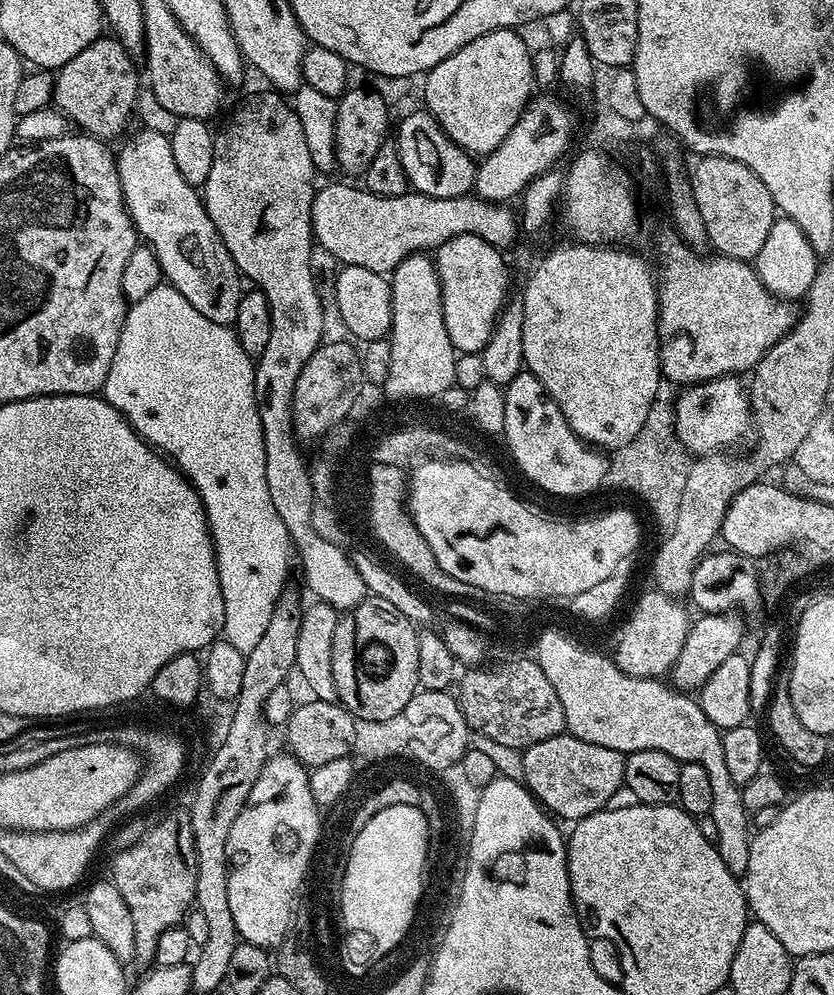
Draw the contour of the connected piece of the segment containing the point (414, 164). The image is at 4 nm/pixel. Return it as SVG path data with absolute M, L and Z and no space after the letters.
M421 110L421 112L412 112L409 116L404 116L400 120L400 125L395 125L394 143L396 153L402 162L402 170L408 179L408 186L411 191L421 192L430 198L458 198L467 196L473 191L476 180L477 161L471 152L465 148L459 148L452 139L442 130L442 126L432 116L431 112Z

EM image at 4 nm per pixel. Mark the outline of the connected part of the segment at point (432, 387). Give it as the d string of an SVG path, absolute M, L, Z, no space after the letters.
M431 255L407 256L390 274L392 286L392 331L390 333L390 374L384 379L384 395L392 400L424 400L427 396L436 398L443 388L455 385L456 347L446 334L446 322L442 318L442 290Z

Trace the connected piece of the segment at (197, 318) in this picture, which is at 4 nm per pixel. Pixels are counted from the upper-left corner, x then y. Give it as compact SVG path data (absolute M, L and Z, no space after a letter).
M162 282L146 298L137 304L131 305L124 315L124 325L118 338L118 348L114 350L114 360L110 362L110 374L106 374L106 382L102 389L102 399L114 410L118 410L146 443L151 444L157 452L163 454L196 489L204 507L204 517L208 520L208 533L212 536L212 545L216 551L216 569L218 582L222 586L222 602L224 603L224 631L223 639L228 640L235 650L247 653L254 650L254 646L261 640L266 625L270 623L270 614L274 614L274 606L280 600L280 595L286 591L284 584L288 580L288 567L294 564L294 545L288 536L286 522L278 518L278 510L274 510L274 502L270 502L270 486L266 486L266 450L262 438L262 422L258 418L258 406L254 394L254 378L256 366L253 357L242 350L235 331L226 325L210 322L205 315L200 314L182 296L176 288L167 282Z

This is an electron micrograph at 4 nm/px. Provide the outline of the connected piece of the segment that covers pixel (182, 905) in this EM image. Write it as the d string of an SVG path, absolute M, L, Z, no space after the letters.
M191 815L184 820L168 820L140 848L121 847L112 860L110 879L118 886L122 898L126 898L126 906L130 906L136 960L151 965L156 959L158 938L166 930L177 927L196 902L196 851Z

